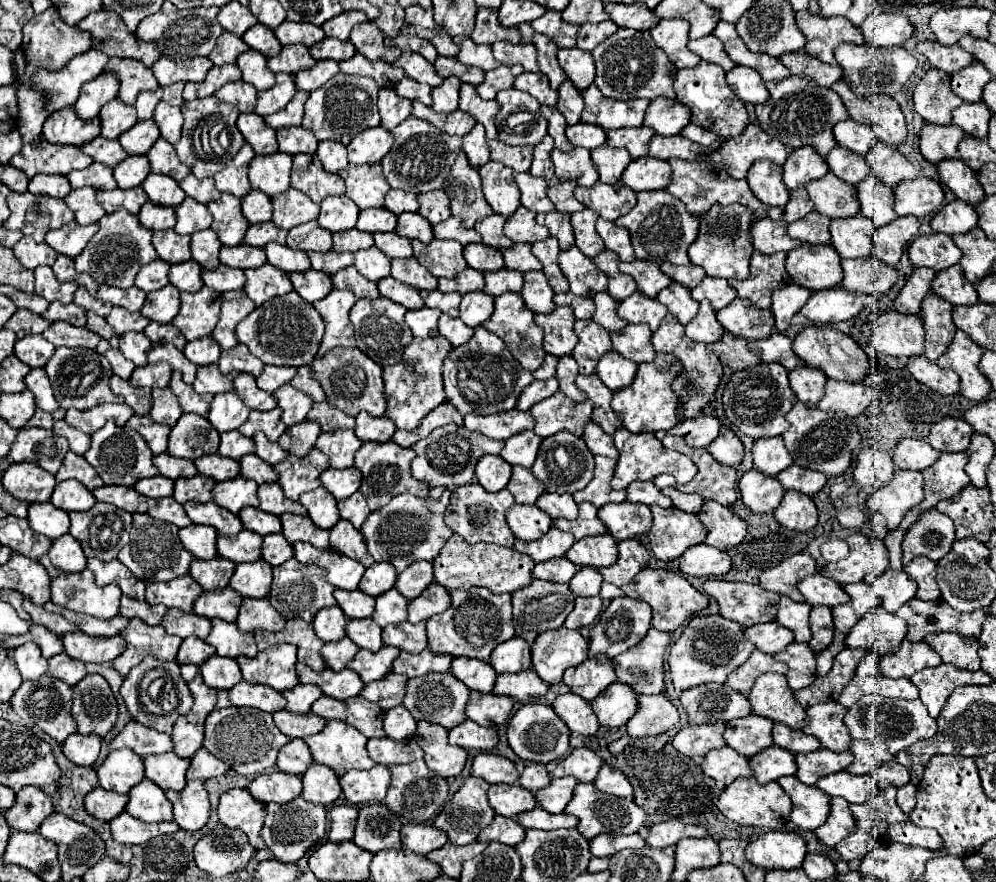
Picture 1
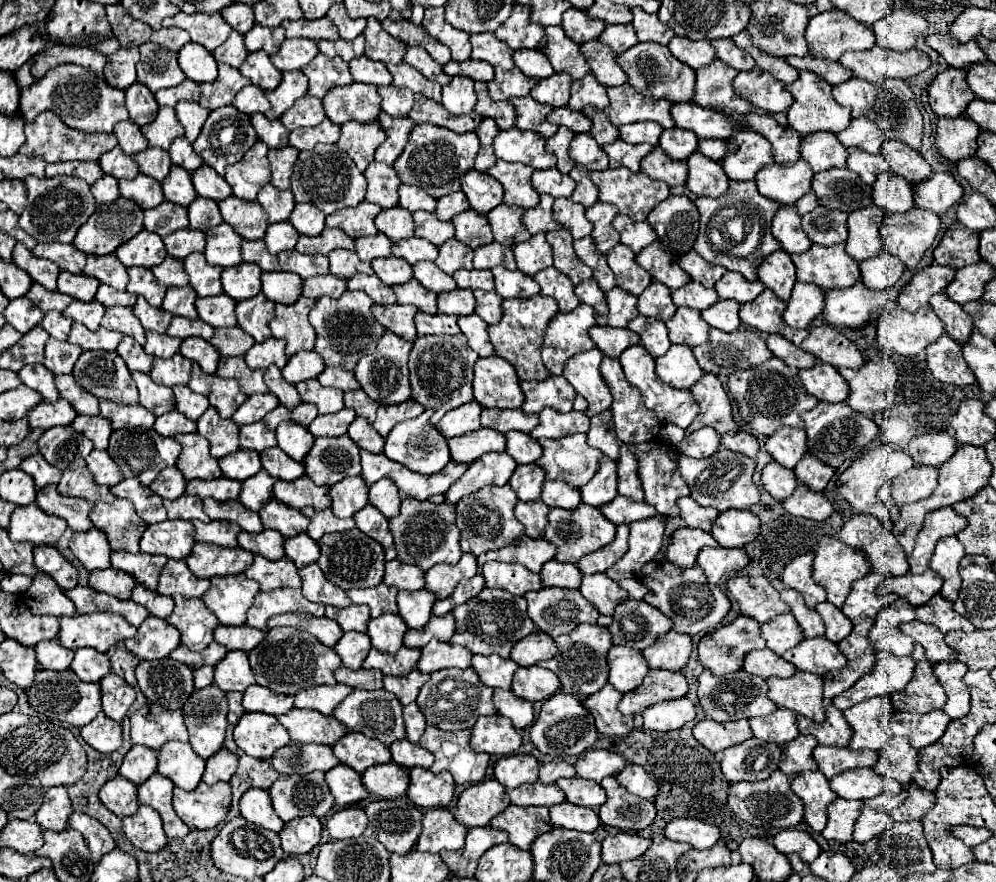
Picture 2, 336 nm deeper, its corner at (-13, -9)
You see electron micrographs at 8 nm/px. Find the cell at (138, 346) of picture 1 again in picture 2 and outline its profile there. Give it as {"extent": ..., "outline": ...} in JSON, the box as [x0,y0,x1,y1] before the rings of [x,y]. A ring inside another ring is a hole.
{"extent":[144,332,180,358],"outline":[[[146,332],[146,344],[144,350],[152,356],[160,358],[172,358],[178,348],[180,348],[180,338],[170,338],[168,334],[158,334],[158,332]]]}

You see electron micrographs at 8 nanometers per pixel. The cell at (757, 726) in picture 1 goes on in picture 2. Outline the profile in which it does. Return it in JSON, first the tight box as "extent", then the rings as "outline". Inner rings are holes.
{"extent":[750,708,798,744],"outline":[[[778,708],[774,714],[750,718],[750,726],[756,738],[764,742],[786,744],[798,736],[796,714],[788,708]]]}

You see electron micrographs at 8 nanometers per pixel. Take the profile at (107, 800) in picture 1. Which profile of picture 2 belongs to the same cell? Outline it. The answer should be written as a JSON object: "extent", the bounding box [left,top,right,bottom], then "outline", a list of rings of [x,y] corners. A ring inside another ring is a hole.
{"extent":[100,776,140,816],"outline":[[[116,776],[114,780],[108,780],[100,790],[102,804],[112,810],[116,816],[130,816],[138,810],[140,802],[136,796],[136,786],[130,780],[122,780],[122,776]]]}

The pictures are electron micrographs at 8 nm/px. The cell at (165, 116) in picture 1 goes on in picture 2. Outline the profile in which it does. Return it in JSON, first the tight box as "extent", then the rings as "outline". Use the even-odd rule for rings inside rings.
{"extent":[176,100,210,142],"outline":[[[186,100],[186,102],[178,102],[176,114],[178,114],[178,120],[180,120],[180,122],[184,124],[184,128],[186,128],[186,134],[184,134],[184,136],[188,138],[188,142],[194,142],[194,140],[198,138],[202,126],[204,126],[204,122],[206,122],[210,110],[202,108],[198,102],[188,102],[188,100]]]}

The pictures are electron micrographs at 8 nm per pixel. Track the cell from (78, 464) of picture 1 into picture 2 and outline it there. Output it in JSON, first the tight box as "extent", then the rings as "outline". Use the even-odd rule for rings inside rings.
{"extent":[86,450,124,486],"outline":[[[92,450],[86,456],[86,464],[90,468],[90,472],[94,474],[94,480],[98,484],[108,484],[114,486],[120,480],[124,480],[122,472],[118,472],[118,466],[114,466],[114,460],[108,456],[108,452],[102,450]]]}

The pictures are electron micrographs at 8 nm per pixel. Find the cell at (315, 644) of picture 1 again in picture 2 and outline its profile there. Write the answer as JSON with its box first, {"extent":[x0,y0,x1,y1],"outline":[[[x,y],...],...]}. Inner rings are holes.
{"extent":[268,614,342,646],"outline":[[[278,614],[278,616],[272,616],[268,620],[268,628],[274,628],[274,626],[296,626],[296,628],[302,628],[310,634],[314,634],[324,646],[334,646],[340,638],[342,638],[342,628],[338,622],[330,620],[330,618],[316,618],[316,616],[310,616],[310,614]]]}

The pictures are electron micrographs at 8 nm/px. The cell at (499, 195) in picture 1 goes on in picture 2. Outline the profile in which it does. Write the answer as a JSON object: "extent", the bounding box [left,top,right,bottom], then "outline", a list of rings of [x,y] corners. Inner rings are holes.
{"extent":[488,160,540,208],"outline":[[[496,160],[496,164],[488,170],[504,186],[504,202],[508,206],[534,208],[540,202],[540,194],[532,188],[530,176],[532,168],[528,164],[510,164],[506,160]]]}

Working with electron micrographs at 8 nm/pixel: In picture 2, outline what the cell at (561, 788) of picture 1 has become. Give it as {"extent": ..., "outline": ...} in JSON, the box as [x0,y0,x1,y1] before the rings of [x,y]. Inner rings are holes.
{"extent":[556,778,606,808],"outline":[[[562,778],[556,782],[564,794],[566,800],[576,804],[576,806],[590,806],[590,808],[598,808],[606,802],[604,798],[604,788],[594,782],[594,780],[584,780],[584,778]]]}

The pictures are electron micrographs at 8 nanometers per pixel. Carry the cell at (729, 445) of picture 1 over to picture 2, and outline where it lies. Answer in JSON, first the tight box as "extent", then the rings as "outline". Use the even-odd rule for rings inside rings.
{"extent":[720,430,758,458],"outline":[[[742,430],[740,432],[726,432],[720,442],[722,442],[724,448],[728,448],[732,452],[742,452],[742,454],[746,454],[750,458],[756,458],[756,454],[758,454],[756,436],[752,436],[748,432],[742,432]]]}

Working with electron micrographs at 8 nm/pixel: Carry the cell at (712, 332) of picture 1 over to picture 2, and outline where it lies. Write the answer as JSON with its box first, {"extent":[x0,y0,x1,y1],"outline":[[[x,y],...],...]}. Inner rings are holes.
{"extent":[702,300,740,332],"outline":[[[718,300],[710,308],[702,310],[702,318],[712,328],[718,328],[724,332],[734,332],[740,328],[738,310],[740,310],[740,304],[736,300]]]}

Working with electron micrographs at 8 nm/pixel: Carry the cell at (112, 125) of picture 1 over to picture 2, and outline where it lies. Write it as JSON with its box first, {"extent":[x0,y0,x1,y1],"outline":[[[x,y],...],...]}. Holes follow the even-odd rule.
{"extent":[126,82,158,126],"outline":[[[134,82],[126,90],[126,108],[130,112],[130,120],[138,126],[150,124],[158,112],[158,102],[154,94],[140,82]]]}

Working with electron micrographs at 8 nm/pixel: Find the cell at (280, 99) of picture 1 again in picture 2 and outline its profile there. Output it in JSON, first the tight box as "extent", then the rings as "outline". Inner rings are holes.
{"extent":[266,72,308,120],"outline":[[[284,72],[282,82],[278,84],[278,88],[266,92],[266,96],[268,96],[270,104],[272,104],[272,108],[266,112],[266,116],[270,120],[280,118],[306,92],[308,92],[308,80],[306,80],[306,76],[302,72]]]}

